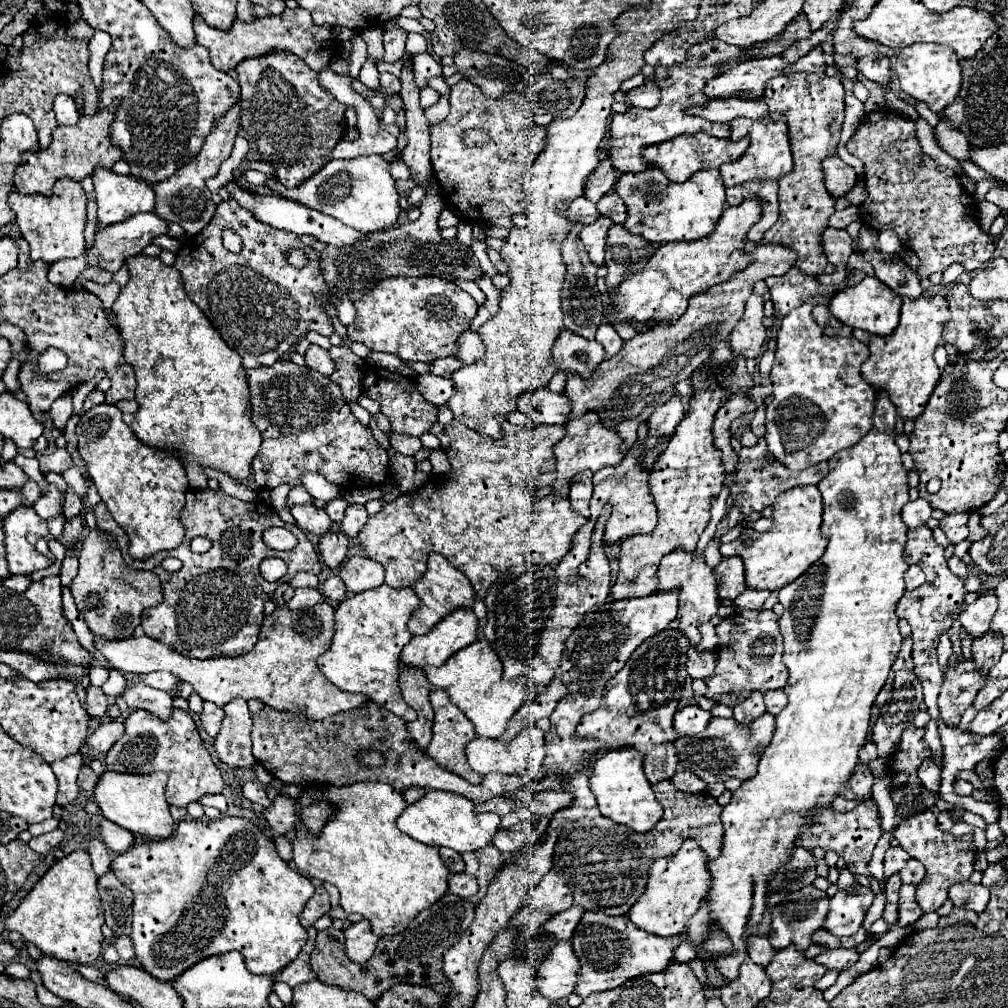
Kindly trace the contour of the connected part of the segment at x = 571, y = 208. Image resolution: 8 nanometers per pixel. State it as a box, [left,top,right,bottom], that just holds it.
[565,196,599,224]

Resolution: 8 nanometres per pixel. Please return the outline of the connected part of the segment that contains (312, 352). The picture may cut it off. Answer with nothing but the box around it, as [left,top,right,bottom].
[305,346,337,376]

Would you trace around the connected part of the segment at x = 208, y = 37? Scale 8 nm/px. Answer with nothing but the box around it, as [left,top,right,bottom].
[193,6,339,72]

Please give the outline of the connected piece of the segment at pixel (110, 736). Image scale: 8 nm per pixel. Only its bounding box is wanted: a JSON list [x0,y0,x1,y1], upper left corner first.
[87,720,125,758]

